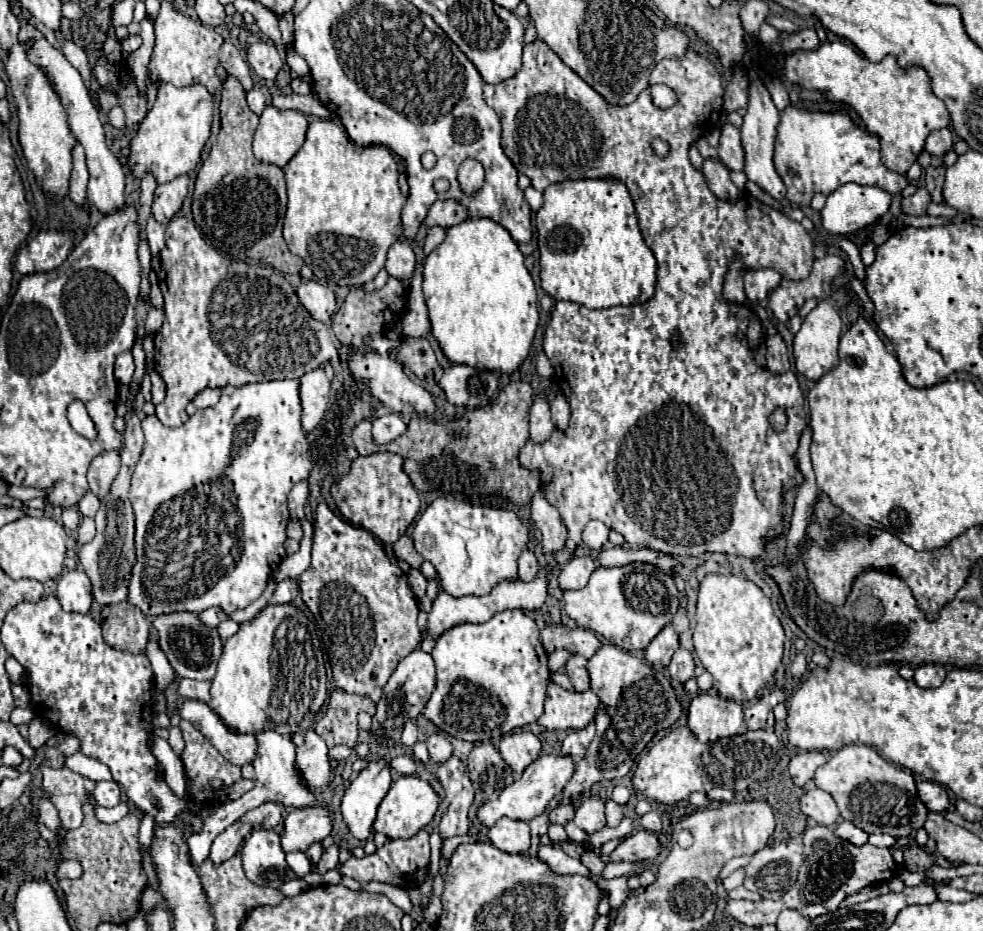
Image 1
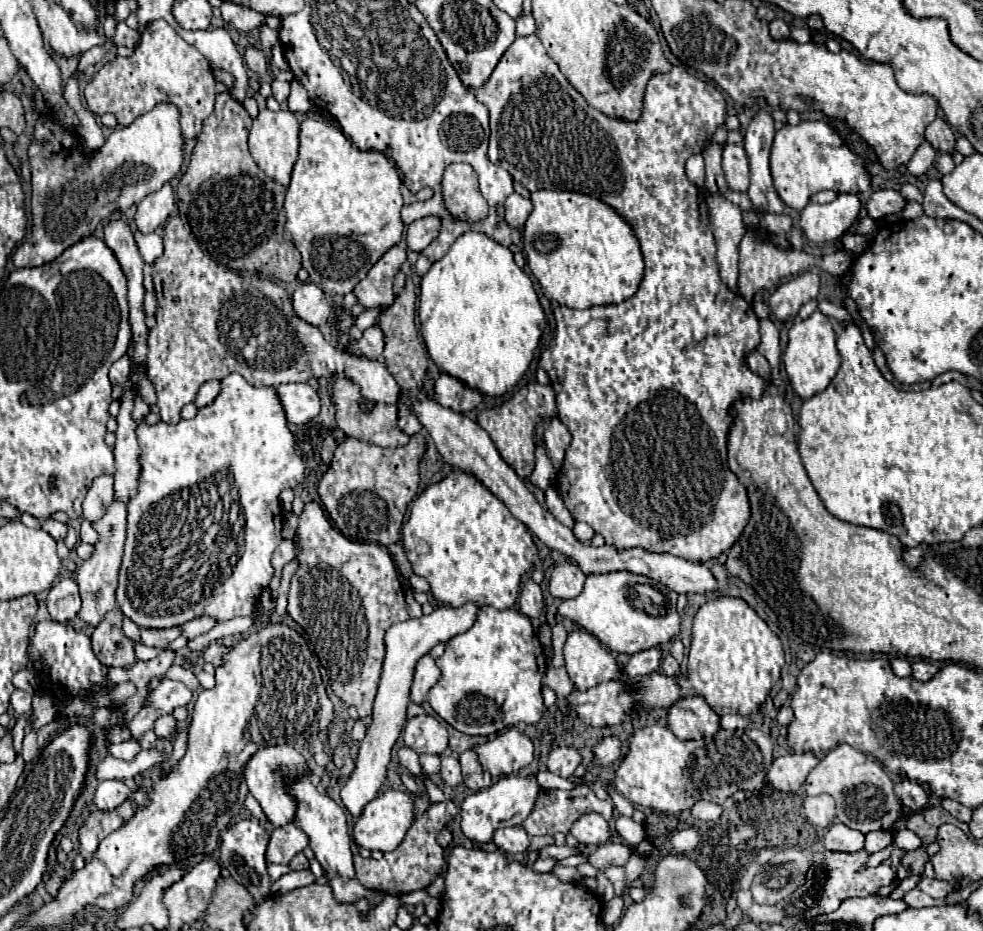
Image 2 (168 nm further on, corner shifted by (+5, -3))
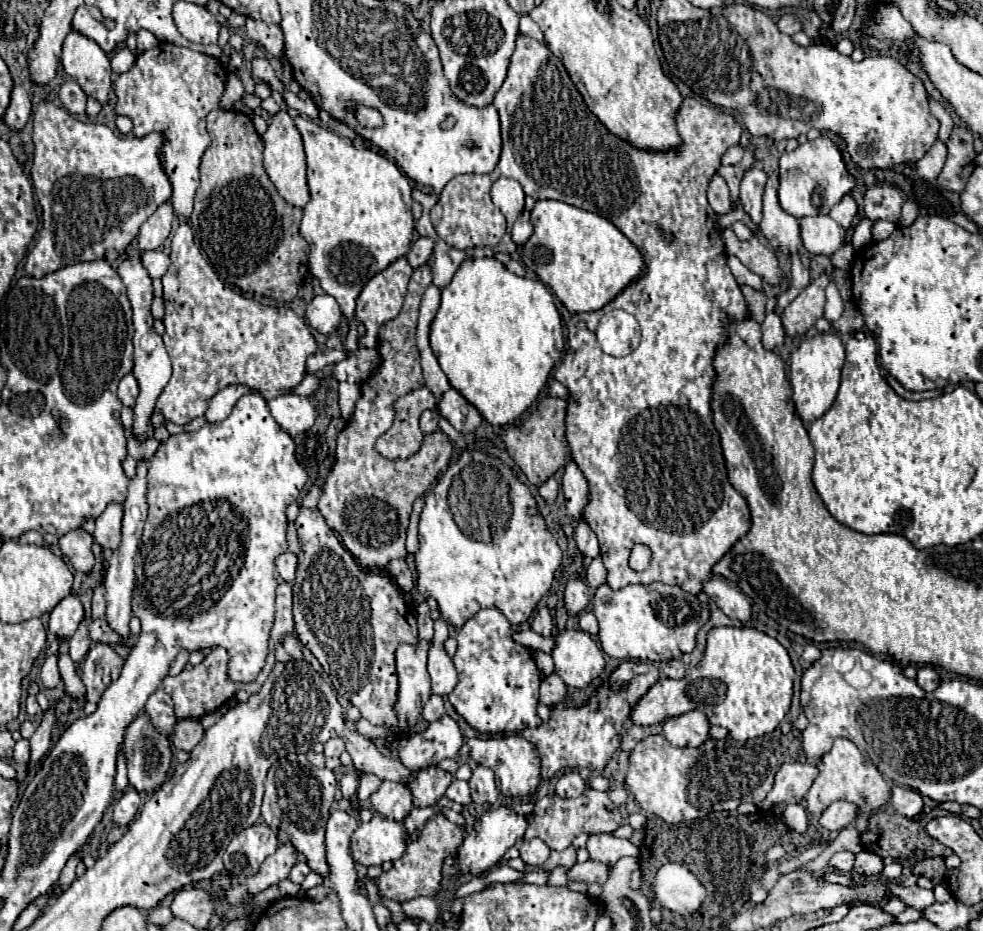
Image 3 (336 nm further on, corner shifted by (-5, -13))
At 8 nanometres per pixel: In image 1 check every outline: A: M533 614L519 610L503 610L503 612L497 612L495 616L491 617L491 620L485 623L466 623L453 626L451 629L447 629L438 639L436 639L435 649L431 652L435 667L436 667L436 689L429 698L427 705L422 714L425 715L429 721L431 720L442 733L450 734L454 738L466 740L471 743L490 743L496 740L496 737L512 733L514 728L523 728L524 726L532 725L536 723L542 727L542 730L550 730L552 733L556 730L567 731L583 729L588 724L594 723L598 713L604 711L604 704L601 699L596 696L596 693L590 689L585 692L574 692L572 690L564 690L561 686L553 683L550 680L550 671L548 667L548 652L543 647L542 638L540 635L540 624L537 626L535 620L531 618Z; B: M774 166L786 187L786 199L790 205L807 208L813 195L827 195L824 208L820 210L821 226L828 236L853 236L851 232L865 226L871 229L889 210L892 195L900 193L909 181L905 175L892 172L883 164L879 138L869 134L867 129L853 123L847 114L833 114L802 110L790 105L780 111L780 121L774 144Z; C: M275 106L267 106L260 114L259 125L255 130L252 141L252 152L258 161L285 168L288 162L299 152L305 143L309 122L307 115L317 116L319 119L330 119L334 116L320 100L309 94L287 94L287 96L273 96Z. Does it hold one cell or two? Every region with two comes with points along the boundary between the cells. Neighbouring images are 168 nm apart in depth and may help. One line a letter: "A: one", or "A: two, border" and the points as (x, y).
A: two, border (550, 680), (547, 683), (545, 692), (543, 713), (536, 722)
B: two, border (827, 195), (839, 185), (851, 181), (861, 185), (877, 185), (891, 195)
C: two, border (275, 107), (297, 109), (306, 115)

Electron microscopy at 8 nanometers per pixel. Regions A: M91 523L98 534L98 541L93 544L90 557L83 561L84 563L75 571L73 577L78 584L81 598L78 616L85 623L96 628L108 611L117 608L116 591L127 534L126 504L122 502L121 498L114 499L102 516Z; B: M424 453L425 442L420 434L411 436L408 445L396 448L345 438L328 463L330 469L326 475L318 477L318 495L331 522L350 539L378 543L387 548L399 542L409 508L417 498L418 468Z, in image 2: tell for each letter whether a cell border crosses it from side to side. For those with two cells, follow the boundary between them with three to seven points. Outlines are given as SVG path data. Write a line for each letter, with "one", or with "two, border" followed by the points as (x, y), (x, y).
A: one
B: one

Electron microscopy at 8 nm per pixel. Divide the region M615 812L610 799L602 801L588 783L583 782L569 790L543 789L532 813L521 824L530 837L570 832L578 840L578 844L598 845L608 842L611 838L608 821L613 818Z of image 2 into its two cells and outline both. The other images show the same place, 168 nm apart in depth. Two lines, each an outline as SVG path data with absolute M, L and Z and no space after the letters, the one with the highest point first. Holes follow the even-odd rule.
M586 782L574 786L569 790L543 789L532 813L530 813L530 816L521 824L530 837L538 835L553 836L556 833L567 834L572 828L573 823L577 821L578 817L588 812L598 813L599 815L602 815L606 821L610 821L616 810L610 799L602 801Z
M588 812L580 815L570 829L570 833L578 840L578 844L604 844L611 838L609 822L598 813Z

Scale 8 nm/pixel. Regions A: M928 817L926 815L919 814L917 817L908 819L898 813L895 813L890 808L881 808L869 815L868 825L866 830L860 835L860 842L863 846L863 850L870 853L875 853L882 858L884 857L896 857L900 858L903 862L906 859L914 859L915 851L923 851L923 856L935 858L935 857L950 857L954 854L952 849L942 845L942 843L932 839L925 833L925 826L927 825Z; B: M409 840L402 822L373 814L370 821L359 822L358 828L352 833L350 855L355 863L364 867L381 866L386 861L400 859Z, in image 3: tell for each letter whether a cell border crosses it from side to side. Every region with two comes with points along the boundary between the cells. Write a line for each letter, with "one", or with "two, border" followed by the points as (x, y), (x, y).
A: one
B: one

